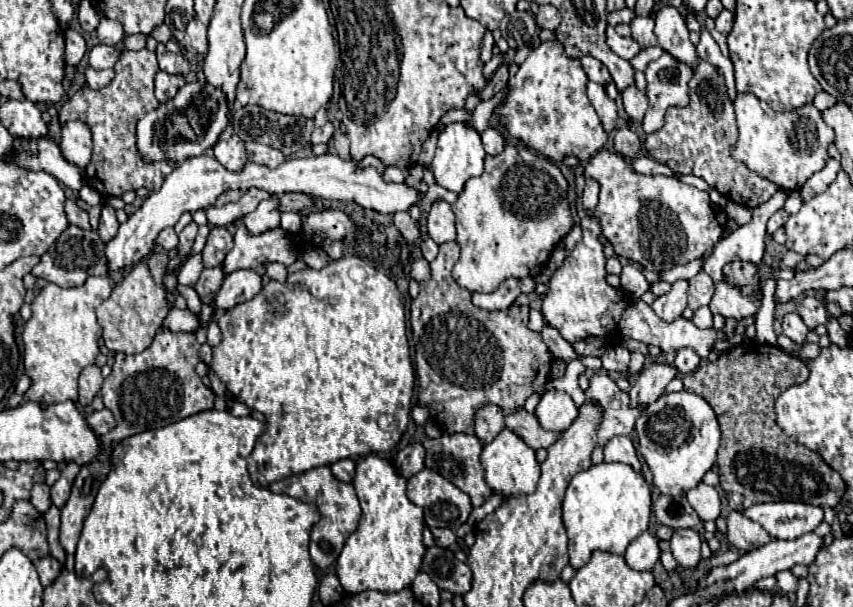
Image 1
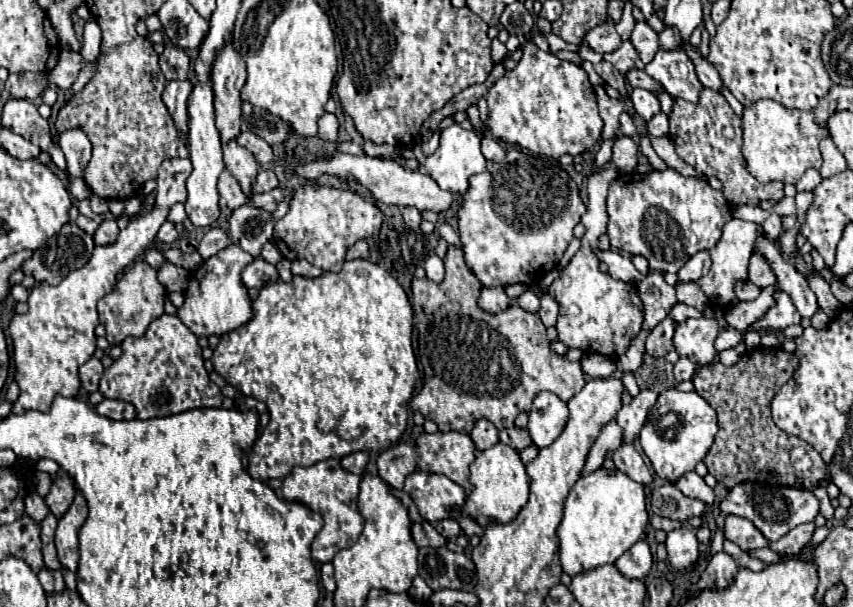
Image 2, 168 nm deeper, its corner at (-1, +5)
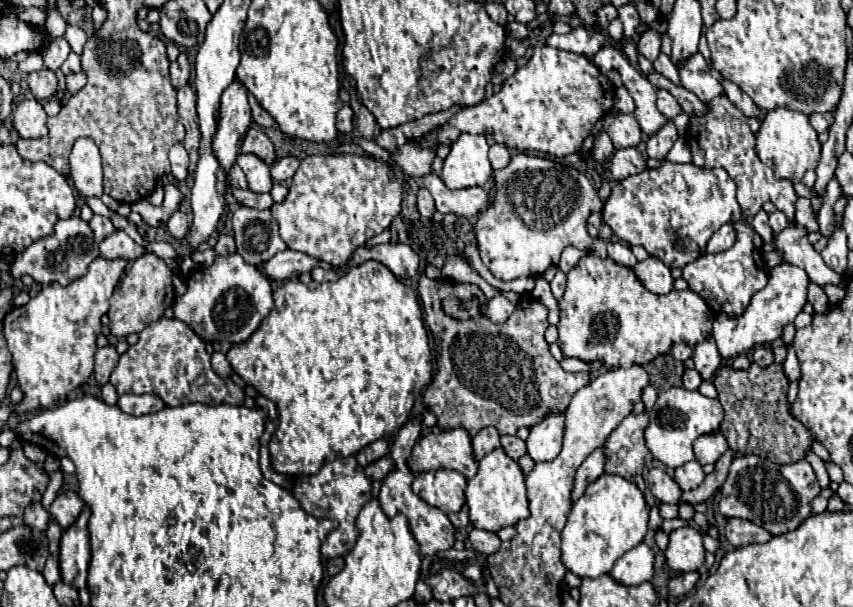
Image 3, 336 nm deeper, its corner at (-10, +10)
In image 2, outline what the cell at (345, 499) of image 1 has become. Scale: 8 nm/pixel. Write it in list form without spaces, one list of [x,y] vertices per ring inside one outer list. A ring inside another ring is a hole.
[[[323,460],[307,468],[295,468],[285,478],[271,480],[269,486],[275,490],[275,494],[281,500],[287,502],[301,502],[323,516],[323,528],[315,536],[311,544],[313,560],[325,564],[331,562],[331,558],[341,550],[349,548],[357,542],[361,530],[363,530],[363,516],[359,512],[359,480],[361,476],[355,476],[339,466],[339,460]]]

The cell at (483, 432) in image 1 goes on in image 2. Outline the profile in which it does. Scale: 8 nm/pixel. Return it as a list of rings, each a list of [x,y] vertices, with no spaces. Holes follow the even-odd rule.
[[[479,420],[469,436],[475,442],[477,450],[487,450],[487,448],[491,448],[493,444],[499,442],[499,430],[487,420]]]

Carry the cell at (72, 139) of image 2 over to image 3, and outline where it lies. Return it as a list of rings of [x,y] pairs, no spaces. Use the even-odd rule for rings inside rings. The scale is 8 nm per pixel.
[[[84,137],[74,143],[70,167],[74,187],[82,197],[102,197],[102,159],[92,139]]]

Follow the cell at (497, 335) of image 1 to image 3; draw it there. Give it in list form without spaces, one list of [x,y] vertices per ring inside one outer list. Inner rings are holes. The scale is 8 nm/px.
[[[420,275],[418,293],[424,309],[424,319],[434,337],[436,367],[438,367],[430,387],[424,393],[424,403],[438,417],[438,427],[442,431],[462,427],[468,431],[470,437],[474,437],[484,427],[496,427],[500,435],[516,435],[520,427],[530,429],[550,413],[564,413],[572,395],[590,383],[588,373],[566,373],[548,351],[548,343],[544,339],[544,331],[548,327],[548,319],[546,319],[548,309],[540,301],[536,299],[520,301],[512,317],[506,323],[498,325],[484,315],[470,321],[456,321],[442,311],[440,301],[454,295],[464,301],[470,297],[478,297],[482,303],[486,303],[484,293],[476,285],[470,285],[470,283],[460,285],[460,283],[450,283],[446,279],[432,281],[426,275]]]

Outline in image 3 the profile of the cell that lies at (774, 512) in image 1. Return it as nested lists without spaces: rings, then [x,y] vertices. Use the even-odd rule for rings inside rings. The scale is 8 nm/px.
[[[744,455],[732,461],[720,493],[720,513],[724,517],[748,519],[756,525],[762,525],[772,535],[782,535],[796,529],[808,515],[812,515],[810,501],[820,493],[820,485],[816,481],[812,465],[806,459],[778,465],[764,457]]]

